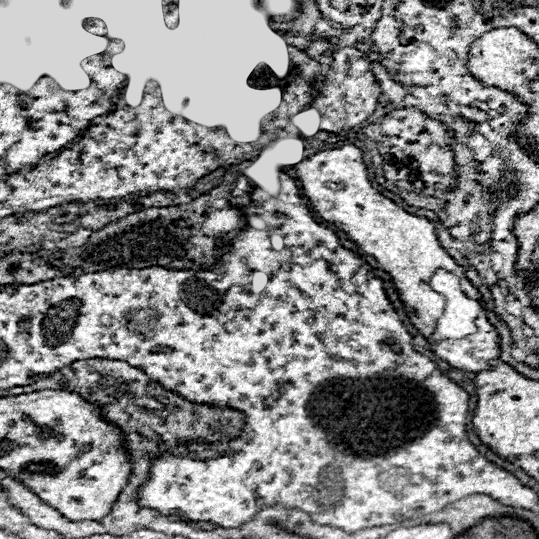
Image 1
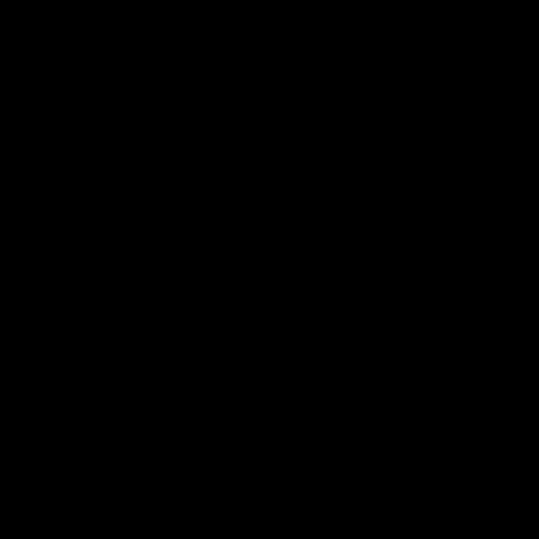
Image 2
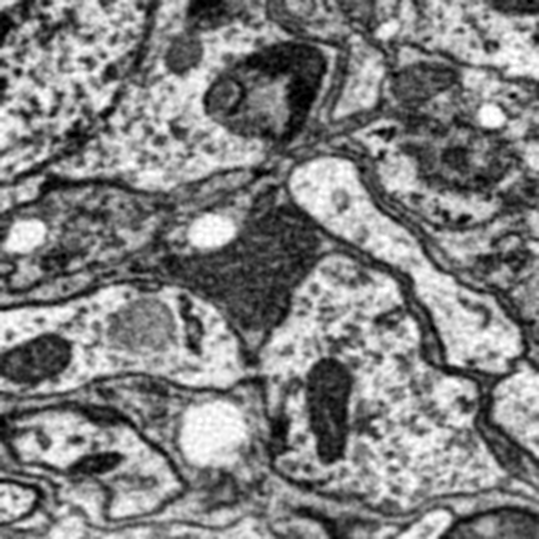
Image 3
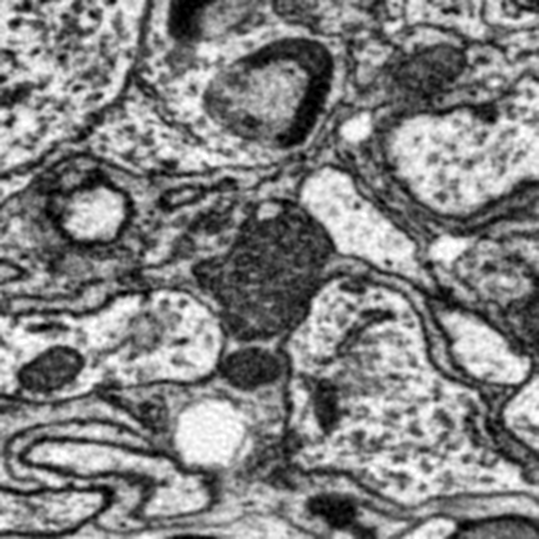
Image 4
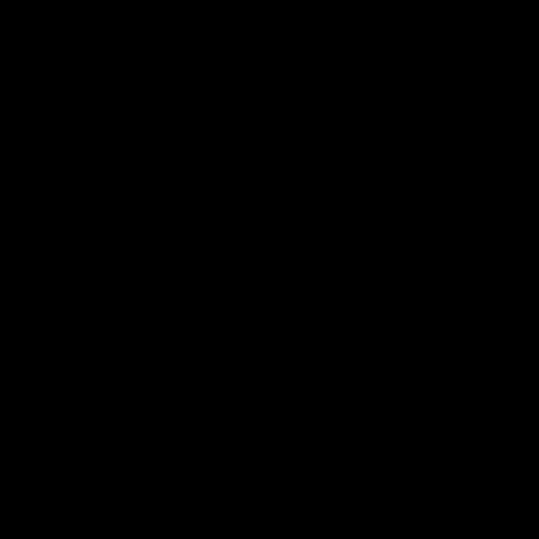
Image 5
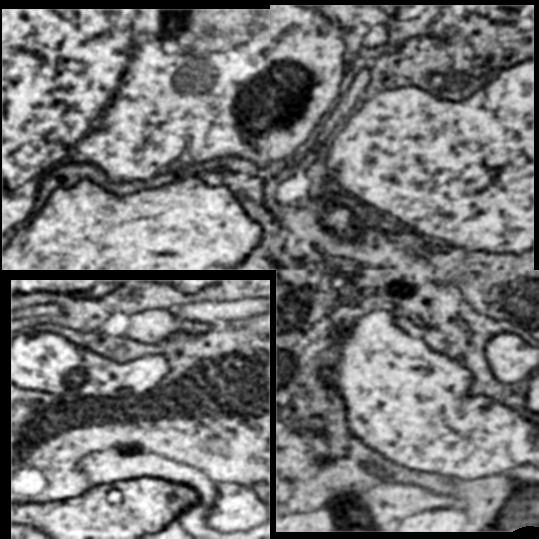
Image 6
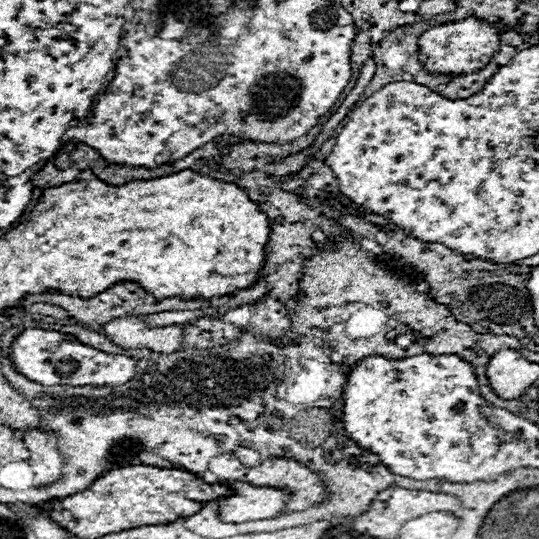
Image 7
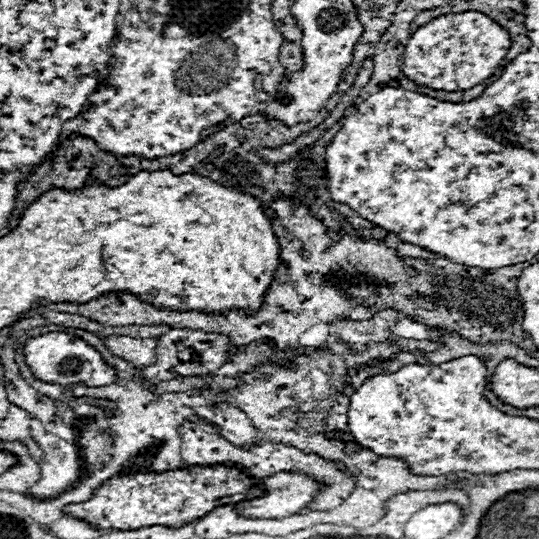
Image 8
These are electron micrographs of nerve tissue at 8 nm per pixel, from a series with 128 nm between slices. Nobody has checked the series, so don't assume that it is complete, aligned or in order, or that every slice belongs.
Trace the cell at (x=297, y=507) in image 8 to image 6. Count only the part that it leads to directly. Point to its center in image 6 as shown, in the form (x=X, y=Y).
(x=238, y=509)

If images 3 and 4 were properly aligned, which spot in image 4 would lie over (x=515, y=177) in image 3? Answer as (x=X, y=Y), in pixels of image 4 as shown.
(x=512, y=178)

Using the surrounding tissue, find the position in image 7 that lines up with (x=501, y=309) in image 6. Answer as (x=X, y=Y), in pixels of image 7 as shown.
(x=495, y=316)

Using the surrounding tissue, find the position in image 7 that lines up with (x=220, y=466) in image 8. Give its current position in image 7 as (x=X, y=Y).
(x=220, y=466)

